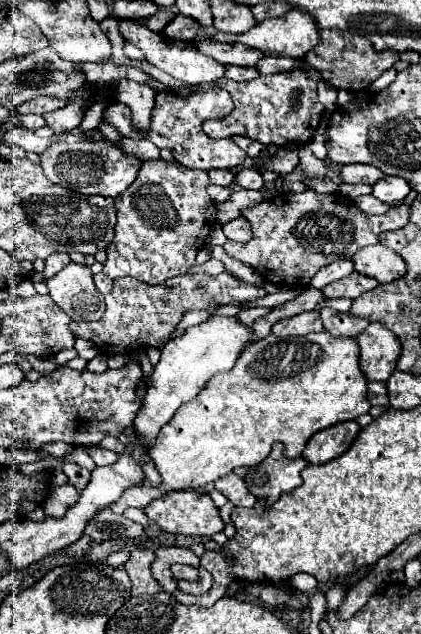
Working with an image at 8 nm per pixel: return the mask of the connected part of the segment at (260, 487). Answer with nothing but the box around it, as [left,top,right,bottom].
[244,444,306,506]

